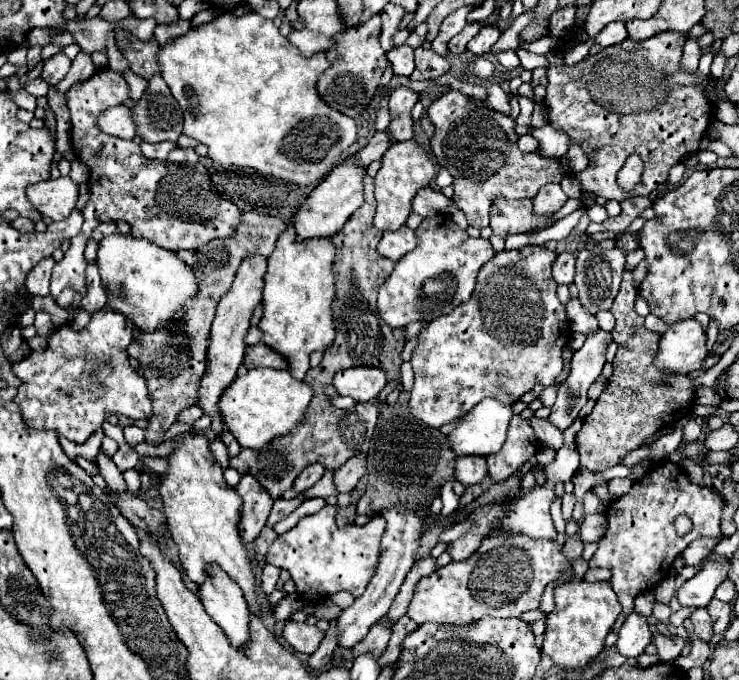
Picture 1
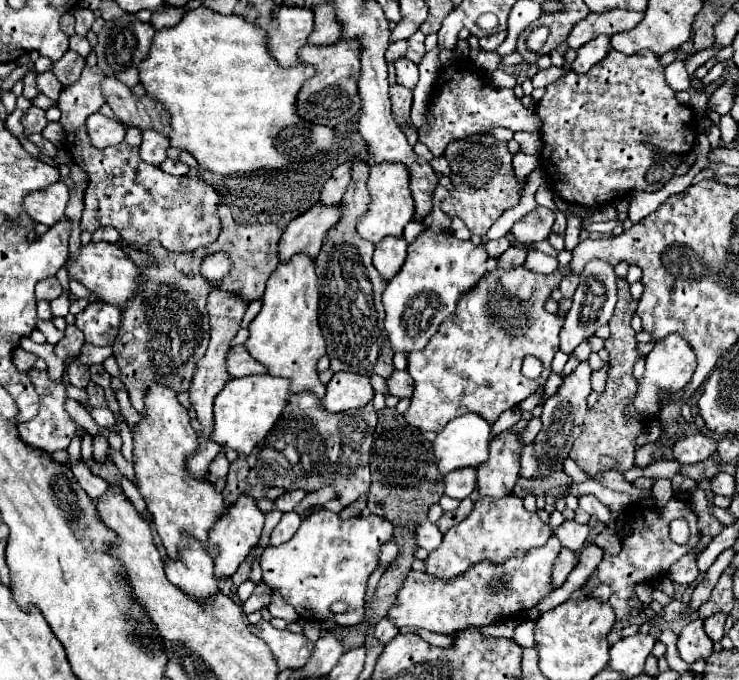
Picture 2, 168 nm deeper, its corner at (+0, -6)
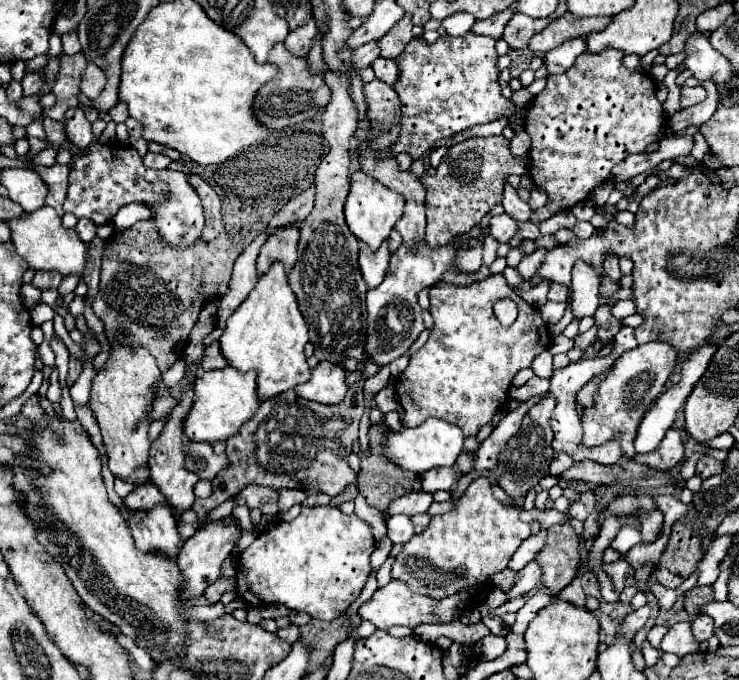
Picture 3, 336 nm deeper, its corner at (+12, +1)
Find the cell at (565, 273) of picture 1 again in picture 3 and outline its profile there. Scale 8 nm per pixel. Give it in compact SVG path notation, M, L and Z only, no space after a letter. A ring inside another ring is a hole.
M550 284L548 300L552 300L552 302L566 302L566 300L568 300L568 290L566 290L566 286L560 286L560 284Z

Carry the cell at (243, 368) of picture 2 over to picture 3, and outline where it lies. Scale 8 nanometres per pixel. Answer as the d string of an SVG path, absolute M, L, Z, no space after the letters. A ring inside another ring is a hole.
M212 342L210 346L204 348L204 358L200 362L202 370L216 370L216 368L226 368L226 360L224 356L220 354L220 348L218 348L218 342Z

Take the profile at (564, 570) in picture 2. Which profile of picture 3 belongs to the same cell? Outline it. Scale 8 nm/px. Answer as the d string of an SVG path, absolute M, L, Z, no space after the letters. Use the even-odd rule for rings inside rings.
M532 560L530 564L526 564L520 572L516 572L514 578L514 586L506 592L508 598L518 598L518 596L526 596L530 590L534 590L538 586L540 580L540 566L536 566L536 562Z

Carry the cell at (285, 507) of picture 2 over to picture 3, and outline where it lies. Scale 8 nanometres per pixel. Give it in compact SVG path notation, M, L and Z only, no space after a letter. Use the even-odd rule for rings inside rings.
M246 486L234 496L234 506L246 504L248 508L258 508L262 514L278 514L278 492L264 486Z

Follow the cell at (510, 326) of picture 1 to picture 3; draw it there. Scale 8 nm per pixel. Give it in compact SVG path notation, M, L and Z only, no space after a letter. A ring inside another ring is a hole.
M502 274L488 276L482 282L476 282L466 288L458 288L446 282L438 282L430 288L430 314L434 318L434 328L428 338L428 342L412 354L408 368L402 372L402 376L396 380L396 394L404 408L404 426L420 426L428 418L444 418L450 424L456 424L464 438L476 436L478 430L492 420L492 416L502 408L502 404L508 400L508 388L512 386L512 378L518 370L530 368L532 360L544 352L550 344L548 324L542 320L540 312L526 304L522 298L516 296L518 306L518 318L512 326L504 328L498 318L494 316L494 302L516 296L514 290L506 284Z

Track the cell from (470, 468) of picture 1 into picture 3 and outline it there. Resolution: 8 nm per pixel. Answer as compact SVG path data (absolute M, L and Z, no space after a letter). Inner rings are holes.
M432 468L422 476L422 490L434 494L438 490L452 490L458 476L454 468Z

